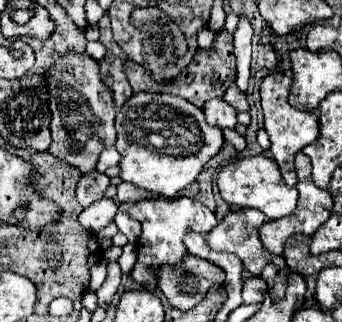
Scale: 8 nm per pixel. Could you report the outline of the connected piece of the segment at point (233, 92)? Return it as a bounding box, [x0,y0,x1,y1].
[223,84,249,112]

